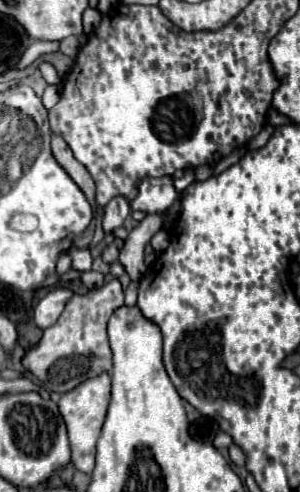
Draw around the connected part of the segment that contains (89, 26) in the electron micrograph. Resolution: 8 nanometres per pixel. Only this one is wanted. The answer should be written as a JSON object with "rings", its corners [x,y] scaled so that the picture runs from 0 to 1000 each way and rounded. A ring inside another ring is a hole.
{"rings":[[[287,16],[280,24],[280,65],[307,69],[307,61],[320,61],[320,53],[333,49],[333,28],[313,16]]]}

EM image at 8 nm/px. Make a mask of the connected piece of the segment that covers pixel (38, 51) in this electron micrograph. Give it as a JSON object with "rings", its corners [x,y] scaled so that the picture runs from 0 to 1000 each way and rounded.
{"rings":[[[123,83],[93,93],[87,110],[67,114],[60,130],[47,134],[47,140],[80,140],[93,130],[107,130],[123,118],[177,108],[197,102],[200,85],[197,83]]]}

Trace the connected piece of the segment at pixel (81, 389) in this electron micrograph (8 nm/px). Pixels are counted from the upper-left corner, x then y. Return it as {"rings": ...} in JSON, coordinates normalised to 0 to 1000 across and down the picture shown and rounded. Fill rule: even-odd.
{"rings":[[[333,760],[320,768],[280,772],[267,785],[220,797],[193,817],[200,841],[207,841],[220,870],[227,870],[240,939],[267,959],[307,959],[313,955],[320,894],[333,886],[333,874],[340,874],[340,862],[347,862],[347,850],[353,850],[360,817],[367,817],[367,760]]]}

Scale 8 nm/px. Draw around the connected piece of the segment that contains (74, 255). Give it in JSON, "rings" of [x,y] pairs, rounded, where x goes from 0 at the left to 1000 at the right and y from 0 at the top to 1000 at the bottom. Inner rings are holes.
{"rings":[[[233,504],[227,516],[240,524],[240,549],[280,553],[280,549],[307,545],[307,524],[300,524],[300,512],[287,504]]]}

